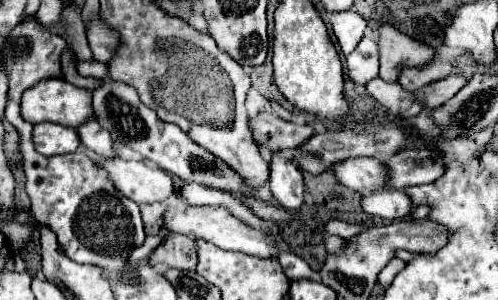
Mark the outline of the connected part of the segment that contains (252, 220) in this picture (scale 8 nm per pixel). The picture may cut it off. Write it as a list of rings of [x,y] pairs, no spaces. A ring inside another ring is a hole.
[[[188,183],[184,187],[178,189],[178,195],[190,203],[190,205],[222,205],[222,207],[228,207],[232,209],[232,213],[236,213],[238,217],[242,217],[244,223],[250,223],[254,227],[264,227],[264,229],[270,229],[272,235],[276,235],[280,241],[280,233],[278,233],[278,225],[276,223],[270,223],[270,221],[262,221],[258,217],[254,217],[238,199],[234,199],[234,195],[224,195],[222,191],[218,193],[216,189],[208,189],[208,187],[202,187],[202,185],[194,185],[194,183]]]

